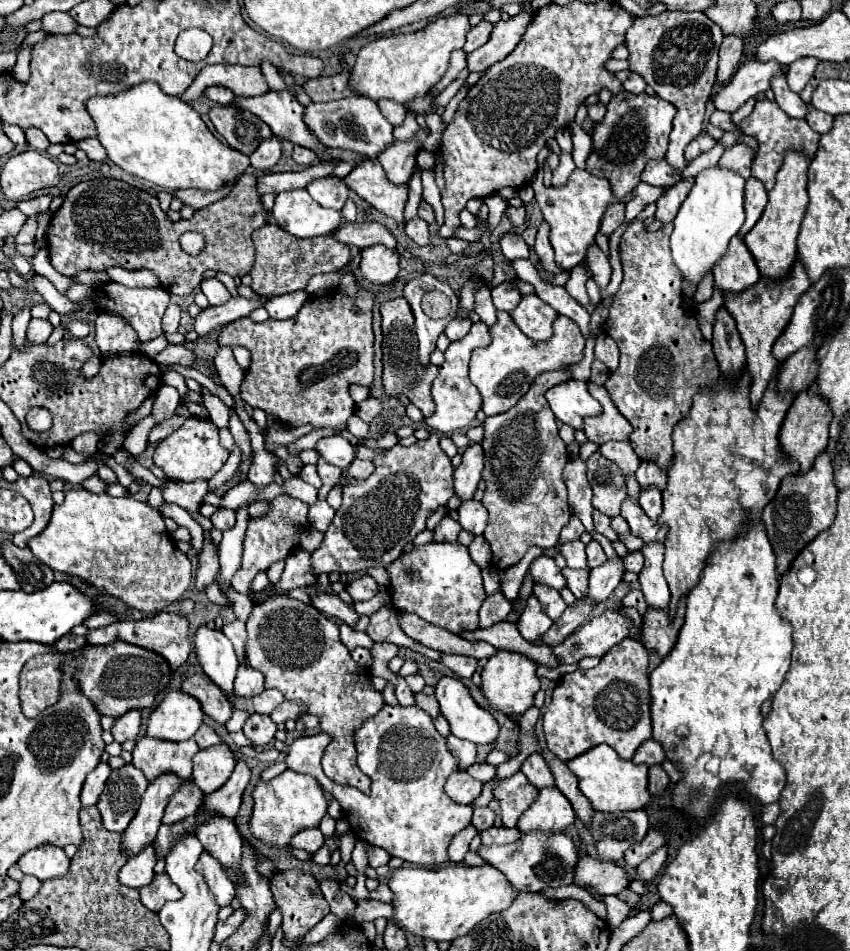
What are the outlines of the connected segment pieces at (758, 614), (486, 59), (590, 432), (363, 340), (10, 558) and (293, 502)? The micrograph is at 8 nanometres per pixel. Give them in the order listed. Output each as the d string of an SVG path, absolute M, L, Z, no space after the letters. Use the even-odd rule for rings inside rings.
M756 523L744 543L728 543L728 547L720 547L720 551L712 555L712 563L702 571L700 583L688 593L686 621L672 655L650 673L652 739L664 747L666 759L682 773L682 779L672 787L672 807L684 813L686 819L708 819L714 811L714 803L722 799L726 785L736 783L748 797L762 805L776 803L784 789L786 775L770 755L770 743L762 727L764 715L760 711L762 703L780 689L790 667L792 627L782 621L774 607L776 593L776 557L762 523ZM678 727L686 727L688 735L678 735Z
M522 11L514 17L510 17L508 21L498 21L494 25L494 31L492 31L488 43L484 43L482 47L478 47L476 51L472 51L468 55L468 69L470 71L486 71L494 63L508 57L512 53L512 49L524 37L532 19L534 19L532 11Z
M590 383L590 393L600 401L604 413L600 417L584 419L584 433L588 441L594 441L598 445L604 445L608 441L628 441L632 425L620 415L620 411L616 411L616 405L608 397L608 391Z
M334 291L324 297L310 297L298 315L286 321L254 323L242 317L224 325L218 335L219 346L242 345L252 353L252 365L242 381L242 399L290 427L306 423L344 427L354 413L350 385L370 387L374 379L372 303L374 297L368 291L360 291L358 297L344 297Z
M2 543L2 557L12 565L18 581L22 583L22 591L26 593L46 589L54 583L54 571L44 563L34 561L34 553L28 547L20 549L12 543Z
M278 495L276 499L272 499L272 509L268 515L258 517L258 519L250 519L248 529L246 529L246 537L244 537L242 567L236 571L236 575L232 579L234 591L250 595L250 585L252 585L254 577L260 571L266 571L274 561L280 561L286 555L290 555L290 551L298 547L300 535L308 527L306 515L308 515L306 503L300 503L298 499L292 499L290 495Z

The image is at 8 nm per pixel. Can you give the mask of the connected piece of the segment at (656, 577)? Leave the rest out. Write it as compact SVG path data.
M650 543L642 547L642 553L646 557L644 569L640 571L640 591L644 593L644 599L650 609L664 611L670 607L670 589L662 575L662 561L664 561L664 545Z

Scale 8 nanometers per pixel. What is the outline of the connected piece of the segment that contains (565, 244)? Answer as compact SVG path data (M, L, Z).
M538 169L530 185L534 190L536 201L540 203L544 219L550 223L550 243L556 251L554 261L560 269L566 269L566 271L574 269L576 265L580 265L584 261L588 247L594 245L596 233L600 231L602 215L608 209L608 205L612 205L612 203L625 204L632 197L632 193L629 193L626 197L618 199L612 193L608 179L594 177L592 173L588 173L584 169L576 169L570 175L568 185L560 187L560 189L554 189L552 186L546 187L543 184L542 171Z

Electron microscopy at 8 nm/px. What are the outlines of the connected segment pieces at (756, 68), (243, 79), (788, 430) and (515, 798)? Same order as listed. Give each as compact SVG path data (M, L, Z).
M756 59L746 61L734 73L730 83L718 91L714 105L720 111L734 113L750 97L756 97L760 91L768 91L772 77L786 75L786 73L788 73L788 67L780 65L778 61L756 61Z
M208 65L204 67L194 83L178 95L184 103L192 103L194 99L202 97L208 87L212 85L222 85L230 91L234 91L236 97L254 97L254 95L264 95L270 91L266 85L260 67L240 67L240 65Z
M816 383L808 389L808 395L800 395L800 399L796 399L796 403L790 405L790 411L782 423L782 431L778 439L782 453L800 463L800 473L806 473L814 465L816 457L824 453L828 443L830 421L832 421L832 411L828 411L828 403L824 403L816 395Z
M522 771L514 773L508 779L500 779L498 775L492 777L492 793L494 799L500 801L500 817L504 827L516 827L518 817L536 801L538 789L528 783Z

